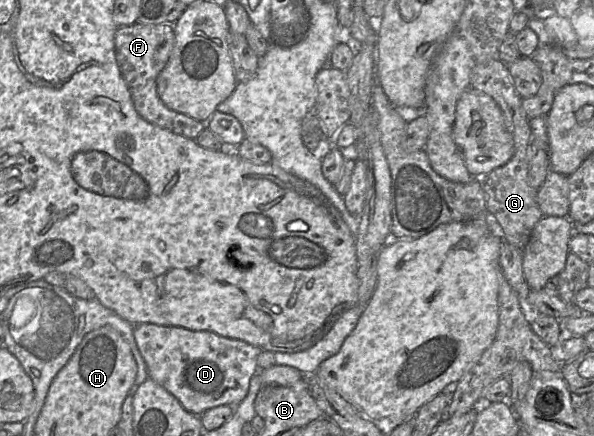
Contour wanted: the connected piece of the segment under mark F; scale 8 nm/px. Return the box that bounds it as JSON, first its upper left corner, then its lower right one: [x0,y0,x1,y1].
[115,23,206,139]

